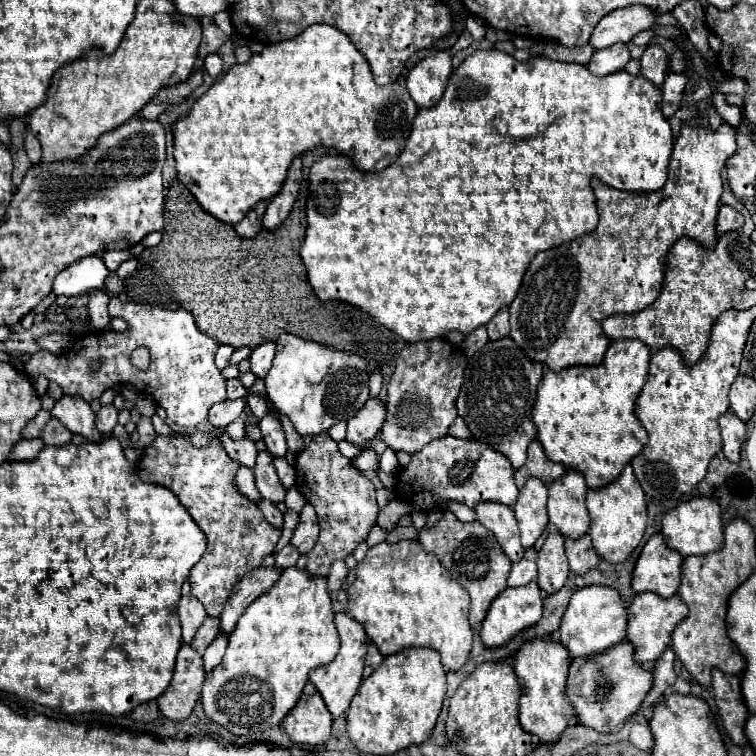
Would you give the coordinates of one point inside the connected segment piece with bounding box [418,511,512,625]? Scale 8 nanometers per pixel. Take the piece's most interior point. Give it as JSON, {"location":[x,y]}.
{"location":[469,551]}

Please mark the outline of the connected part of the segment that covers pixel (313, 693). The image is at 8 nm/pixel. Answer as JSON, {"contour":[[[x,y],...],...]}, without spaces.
{"contour":[[[306,683],[298,703],[284,719],[284,729],[294,743],[324,745],[330,739],[332,715],[312,683]]]}

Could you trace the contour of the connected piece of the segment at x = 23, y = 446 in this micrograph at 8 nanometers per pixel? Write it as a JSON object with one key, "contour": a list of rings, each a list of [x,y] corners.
{"contour":[[[22,439],[14,445],[14,451],[10,455],[10,461],[30,461],[38,455],[38,451],[44,447],[44,443],[40,439]]]}

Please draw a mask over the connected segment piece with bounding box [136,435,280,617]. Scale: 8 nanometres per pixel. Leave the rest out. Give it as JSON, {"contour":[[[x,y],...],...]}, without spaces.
{"contour":[[[156,435],[144,449],[136,469],[142,481],[170,489],[208,537],[208,549],[198,565],[192,567],[188,581],[192,585],[192,595],[204,605],[208,617],[218,617],[238,579],[260,567],[264,557],[274,551],[280,531],[264,519],[254,503],[236,491],[234,477],[240,465],[226,455],[218,439],[204,449],[196,449],[182,437]]]}

